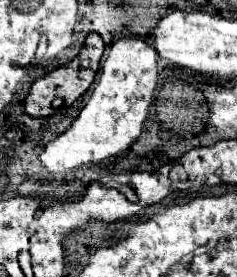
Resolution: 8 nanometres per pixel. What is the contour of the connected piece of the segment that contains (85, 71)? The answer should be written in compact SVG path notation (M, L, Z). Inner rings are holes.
M90 33L86 37L86 43L84 47L80 49L80 53L66 65L46 73L44 77L36 79L24 99L24 109L30 117L48 117L54 113L52 109L52 99L60 97L64 101L64 105L72 105L80 95L86 93L86 89L92 85L94 81L94 75L98 71L98 65L100 65L100 59L102 59L102 51L104 51L104 43L102 43L102 37L98 33Z

